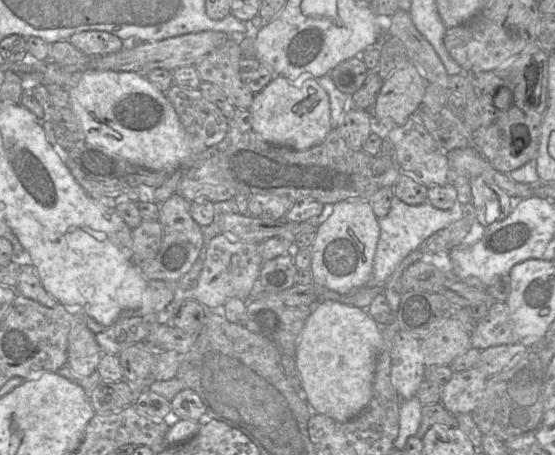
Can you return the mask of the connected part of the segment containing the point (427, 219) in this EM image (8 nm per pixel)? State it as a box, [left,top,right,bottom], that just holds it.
[366,196,451,287]

